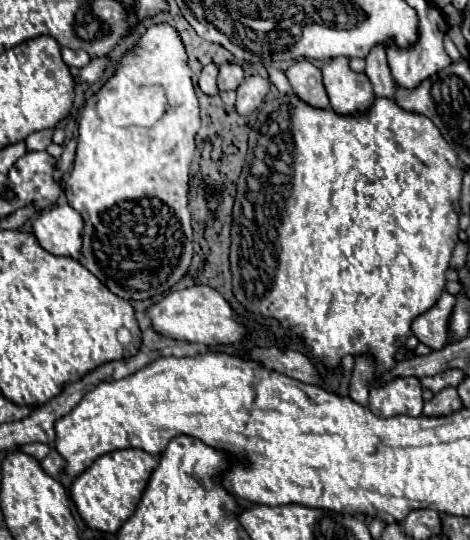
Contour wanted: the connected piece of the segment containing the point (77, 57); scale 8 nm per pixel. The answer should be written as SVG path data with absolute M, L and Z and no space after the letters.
M62 48L62 58L68 66L76 66L76 68L84 68L90 62L90 56L86 52L70 50L70 48Z

